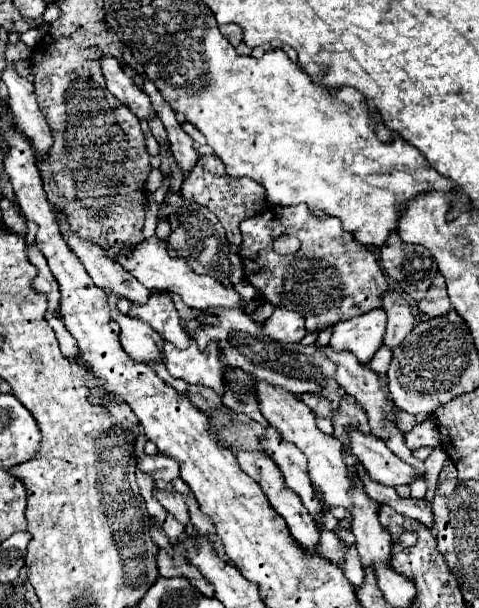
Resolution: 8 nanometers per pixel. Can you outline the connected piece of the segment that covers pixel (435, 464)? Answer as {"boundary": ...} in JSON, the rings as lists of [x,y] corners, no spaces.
{"boundary":[[[434,452],[424,461],[425,466],[425,482],[427,485],[427,493],[425,498],[432,501],[434,492],[439,479],[439,474],[448,458],[434,458]]]}

